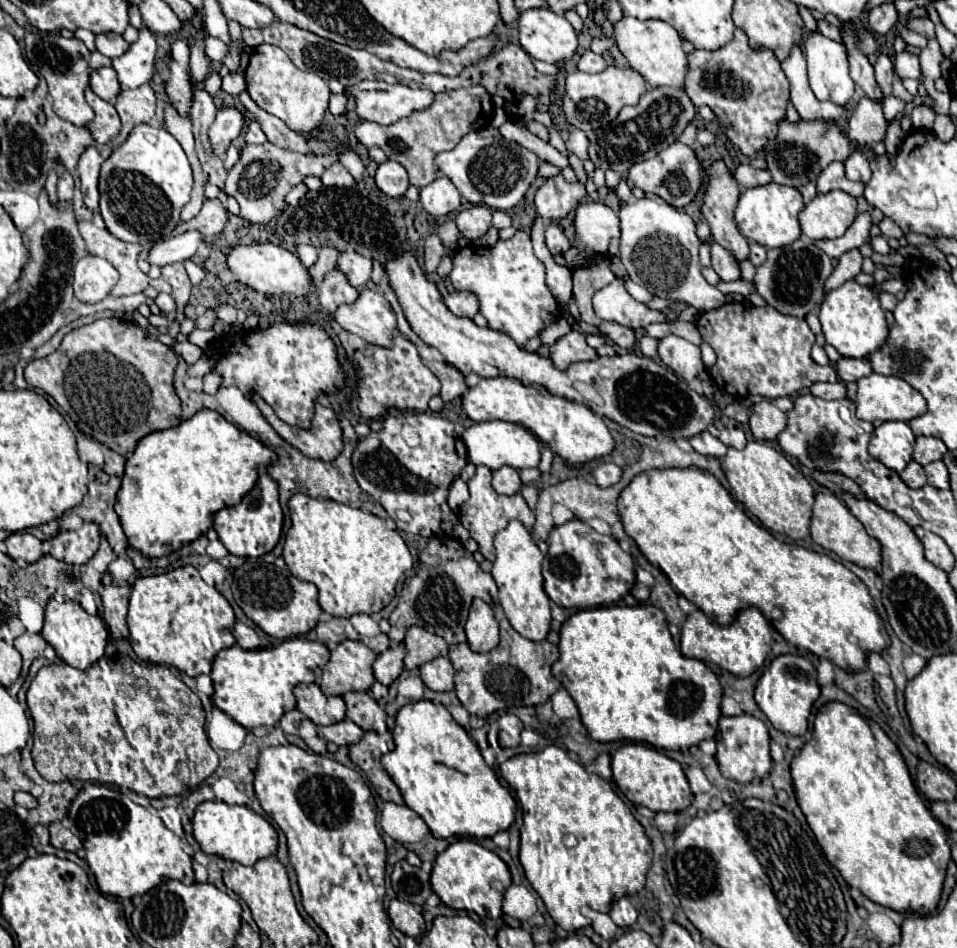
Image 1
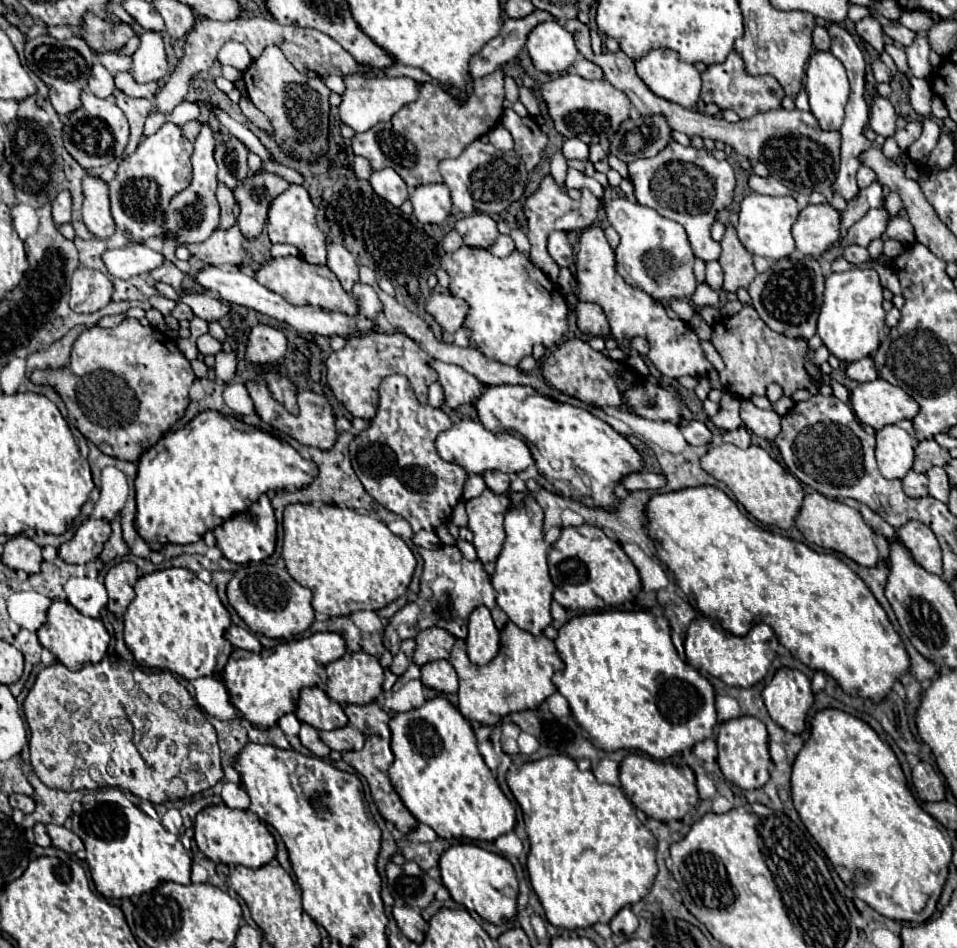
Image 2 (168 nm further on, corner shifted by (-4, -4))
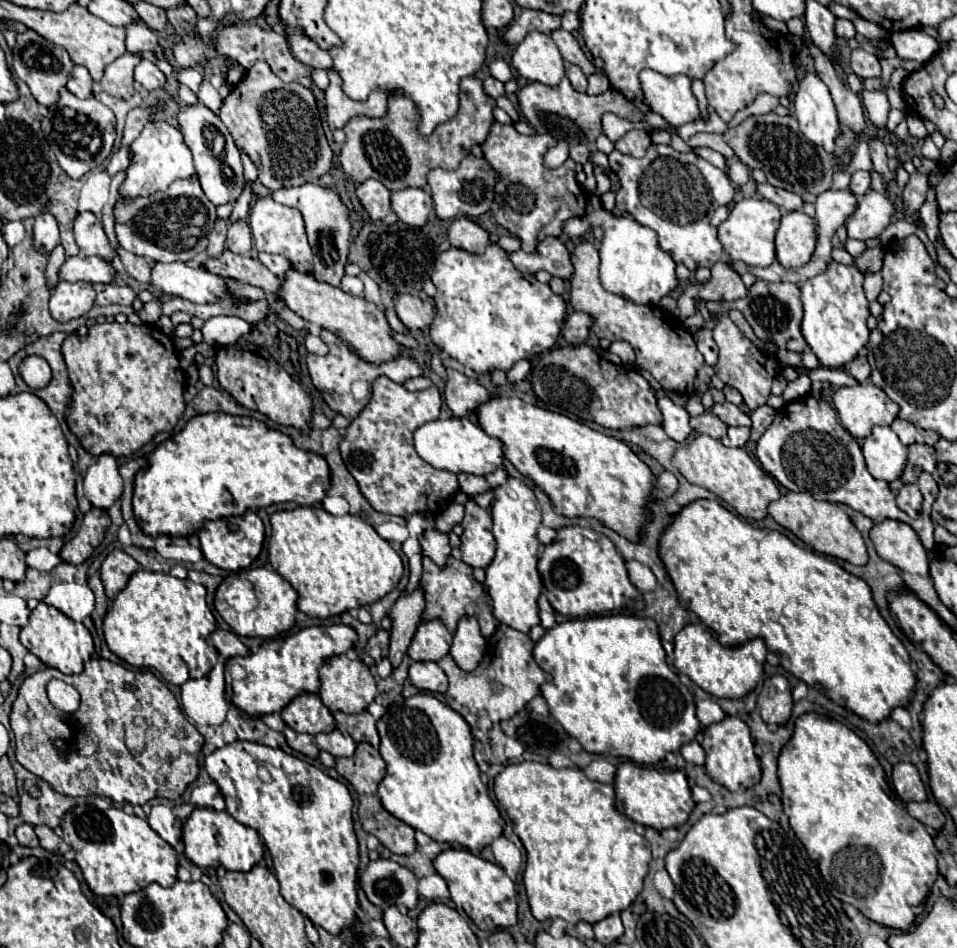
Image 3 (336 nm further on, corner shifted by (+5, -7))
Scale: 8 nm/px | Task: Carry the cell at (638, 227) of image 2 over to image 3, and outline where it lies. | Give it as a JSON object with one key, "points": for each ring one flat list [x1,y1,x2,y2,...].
{"points":[[596,195,588,199,586,219,590,225,598,225,604,231,600,247,600,281,606,291,626,297,638,305,658,305,664,295,670,295,678,287,676,263,664,249,658,249,658,233,638,225,630,215,614,215,606,211]]}

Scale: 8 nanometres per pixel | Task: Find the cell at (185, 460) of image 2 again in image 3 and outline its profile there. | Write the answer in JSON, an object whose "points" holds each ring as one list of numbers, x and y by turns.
{"points":[[226,413,192,417,178,435,160,443,146,461,146,467,142,467,134,479,132,507,138,527,150,537,186,537,190,531,198,531,204,521,242,515,248,509,258,511,260,507,268,507,272,503,294,501,298,505,312,505,324,499,330,483,330,471,322,457,294,447,288,435,268,429,258,419,234,417]]}

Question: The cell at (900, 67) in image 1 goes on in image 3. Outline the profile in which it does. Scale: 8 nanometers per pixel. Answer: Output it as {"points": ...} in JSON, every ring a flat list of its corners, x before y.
{"points":[[906,29,906,31,898,31,890,35,890,43,896,49,896,55,904,61,918,61,918,63,926,63,930,57,934,57,940,49,940,43,918,31,918,29]]}

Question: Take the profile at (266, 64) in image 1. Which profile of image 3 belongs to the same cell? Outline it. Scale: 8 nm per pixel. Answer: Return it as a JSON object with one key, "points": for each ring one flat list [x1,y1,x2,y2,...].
{"points":[[256,61,254,67,244,73,244,79,232,87,232,93,224,99,224,105,218,113,218,117,232,133,236,145,242,147,254,159,254,163,256,163,256,155,260,157,258,179,262,181,262,185,266,185,272,191,316,181,330,169,332,149,328,147,328,141,324,137,324,131,320,125,320,113,318,113,312,91,296,81,284,83,280,77,276,77,270,71,266,61]]}

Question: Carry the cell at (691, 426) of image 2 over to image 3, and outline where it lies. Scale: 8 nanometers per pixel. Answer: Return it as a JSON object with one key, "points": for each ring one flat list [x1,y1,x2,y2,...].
{"points":[[668,397,664,399,658,399,658,409,662,411,662,417,664,417,664,431,668,433,670,439,678,441,678,443,684,443,688,439,688,435,692,433,690,425,688,425,688,411,680,405,674,405]]}

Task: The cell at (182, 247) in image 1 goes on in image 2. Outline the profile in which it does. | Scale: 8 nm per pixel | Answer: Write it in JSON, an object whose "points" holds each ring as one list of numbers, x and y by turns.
{"points":[[127,244,125,248,107,248,101,260,111,276,127,280,159,268,163,256,145,244]]}

